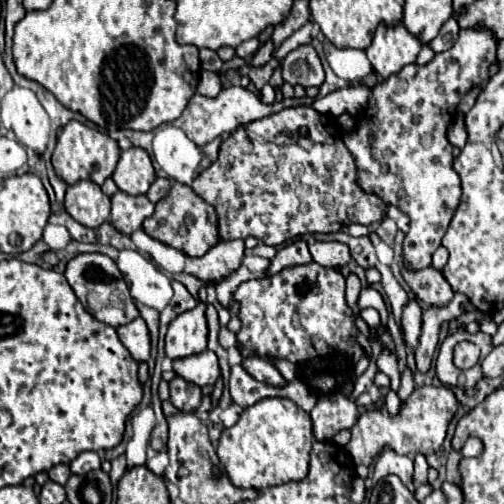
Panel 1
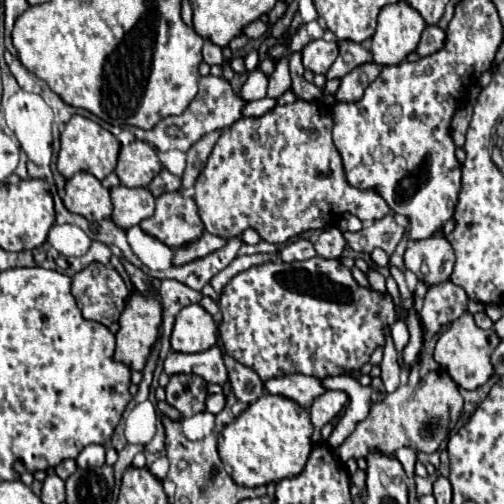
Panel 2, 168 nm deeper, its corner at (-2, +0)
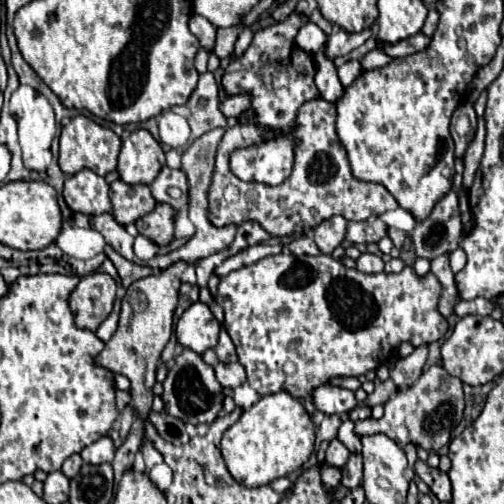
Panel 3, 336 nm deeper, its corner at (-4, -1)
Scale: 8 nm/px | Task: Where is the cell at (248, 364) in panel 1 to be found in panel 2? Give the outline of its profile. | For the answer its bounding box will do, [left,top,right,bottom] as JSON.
[265,374,327,408]

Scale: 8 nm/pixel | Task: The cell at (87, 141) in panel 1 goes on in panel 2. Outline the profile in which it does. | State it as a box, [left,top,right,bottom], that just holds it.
[57,114,119,180]

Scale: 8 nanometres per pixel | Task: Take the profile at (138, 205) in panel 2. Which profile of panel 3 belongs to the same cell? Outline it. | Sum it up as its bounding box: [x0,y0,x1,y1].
[111,179,157,225]

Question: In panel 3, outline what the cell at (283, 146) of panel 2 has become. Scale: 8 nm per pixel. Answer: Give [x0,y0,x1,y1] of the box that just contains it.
[207,97,397,237]

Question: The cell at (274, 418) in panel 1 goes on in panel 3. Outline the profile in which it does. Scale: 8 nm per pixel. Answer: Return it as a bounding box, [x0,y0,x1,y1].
[221,391,315,489]

